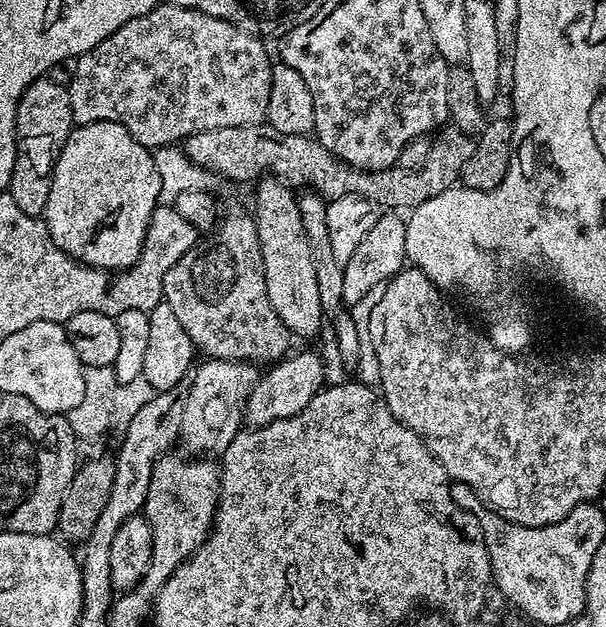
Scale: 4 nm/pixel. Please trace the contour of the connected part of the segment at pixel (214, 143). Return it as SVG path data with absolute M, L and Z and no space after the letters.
M266 124L197 132L185 139L181 149L194 165L231 182L254 183L270 176L285 180L292 188L306 188L328 200L352 194L375 203L376 207L387 212L407 212L425 204L425 200L433 200L433 196L441 196L441 192L451 189L462 179L465 164L469 164L475 151L475 143L472 135L447 128L443 138L437 139L435 147L428 152L427 163L419 171L406 170L403 164L384 170L359 170L329 152L314 137L277 132L277 128Z

